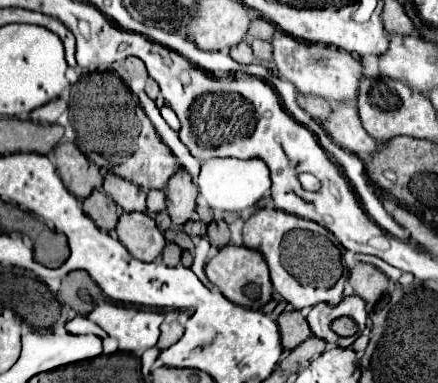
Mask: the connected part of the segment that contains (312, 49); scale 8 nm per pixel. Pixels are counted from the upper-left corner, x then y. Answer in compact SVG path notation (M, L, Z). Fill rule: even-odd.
M280 30L274 34L272 48L274 48L274 62L278 68L278 74L284 80L292 82L298 88L298 92L302 92L304 96L318 96L334 104L338 102L356 104L358 86L364 78L364 66L354 54L346 50L338 50L336 46L302 42Z

